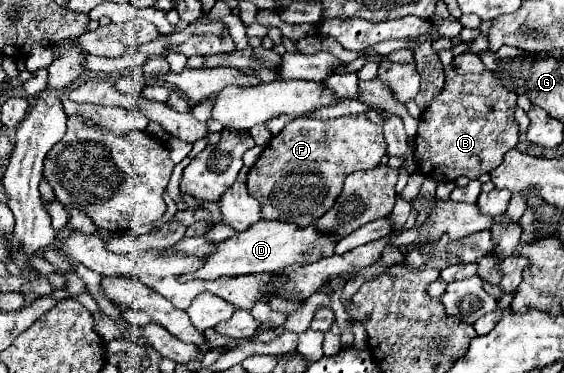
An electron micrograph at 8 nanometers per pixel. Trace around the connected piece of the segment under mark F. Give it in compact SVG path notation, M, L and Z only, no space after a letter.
M348 115L332 121L300 117L290 121L264 147L248 173L248 191L260 201L264 219L310 225L334 205L346 175L374 169L385 153L382 127L366 115Z

